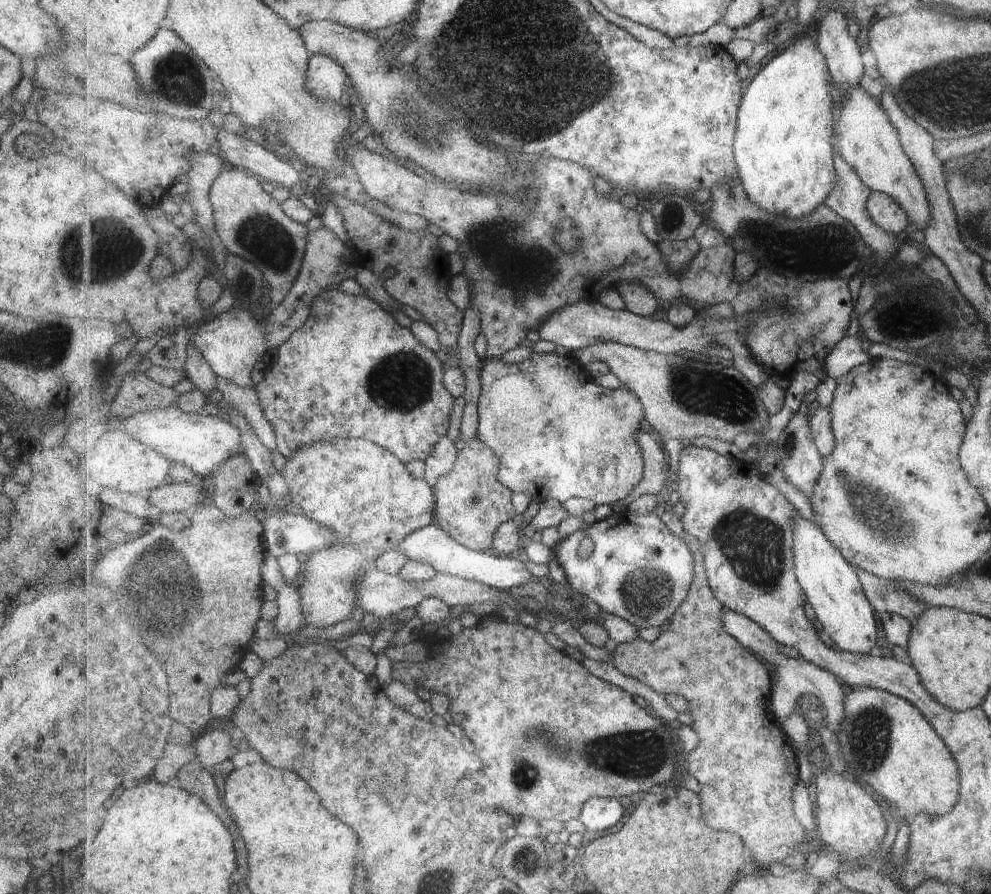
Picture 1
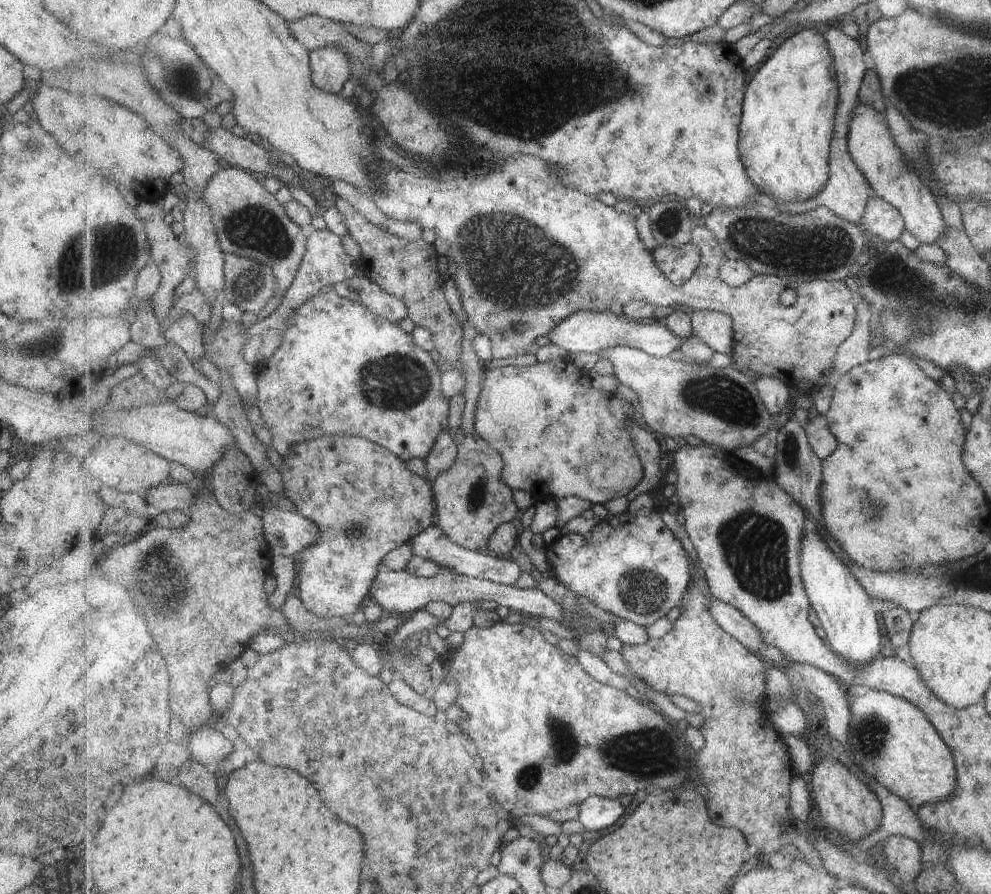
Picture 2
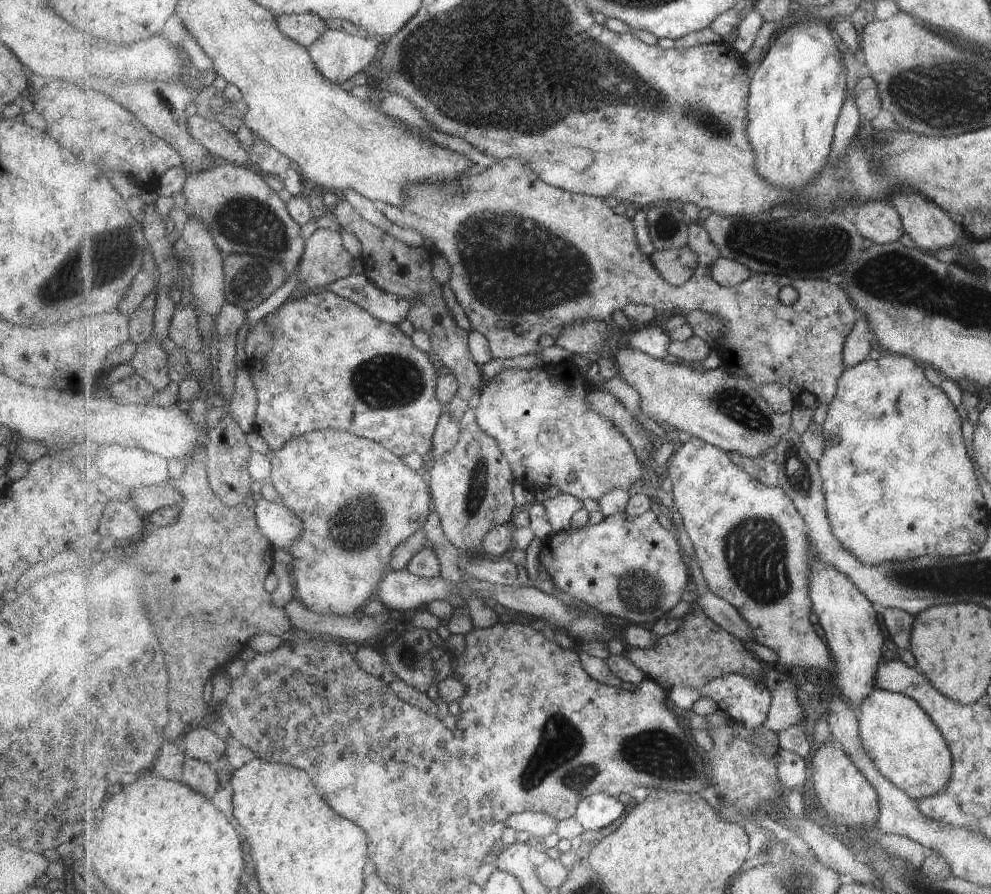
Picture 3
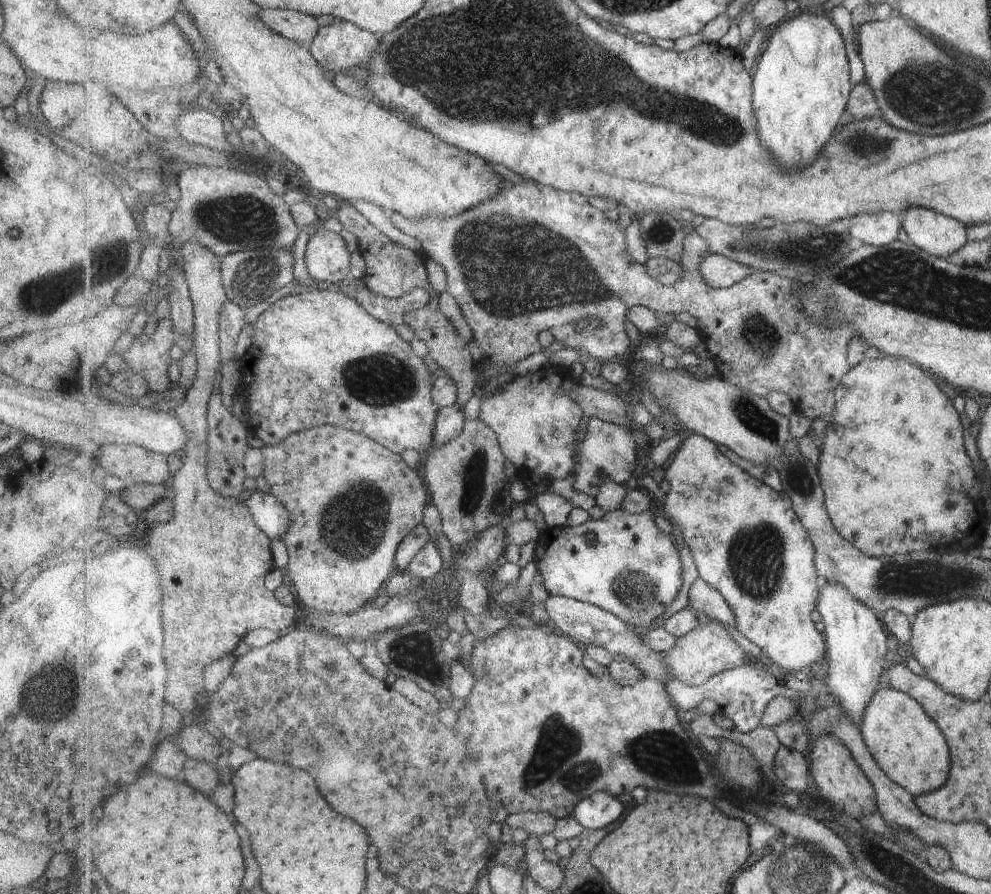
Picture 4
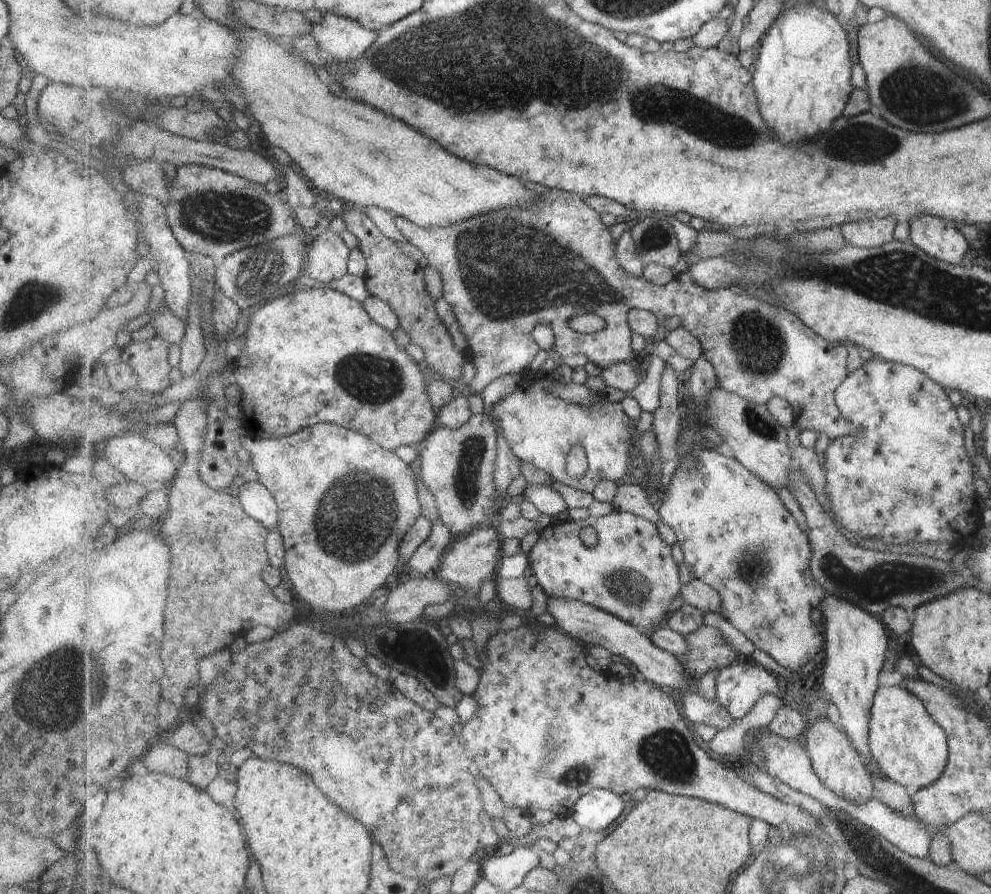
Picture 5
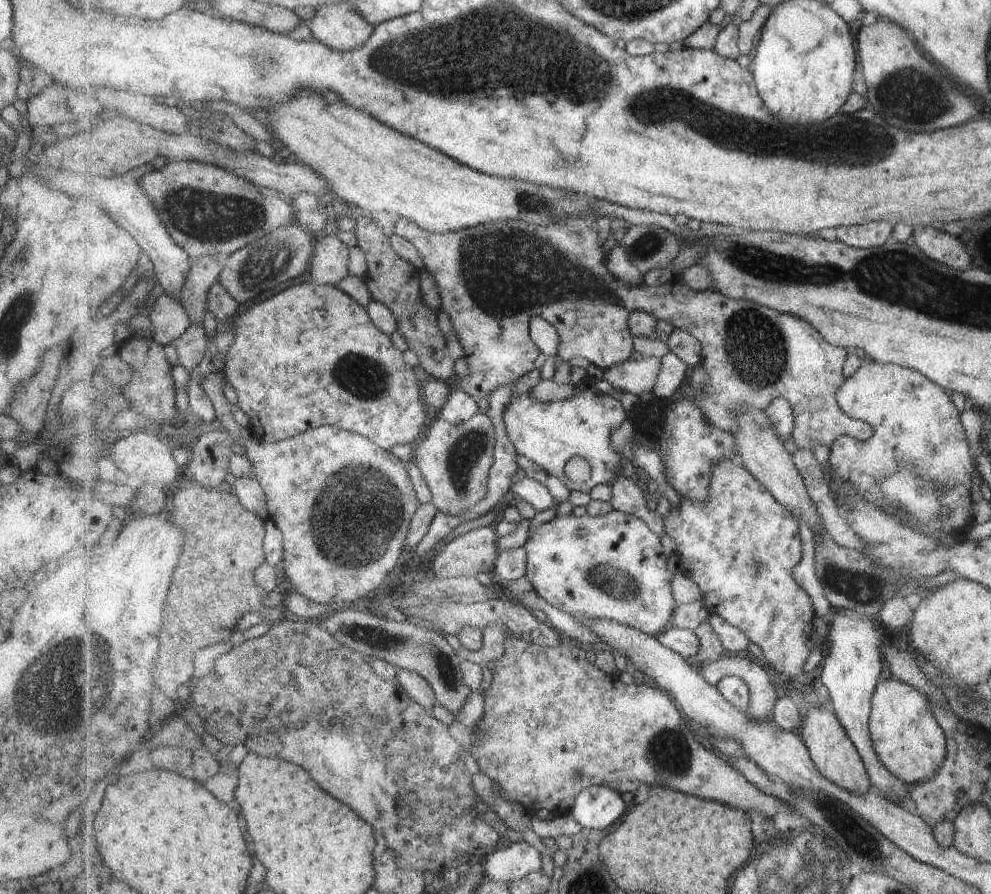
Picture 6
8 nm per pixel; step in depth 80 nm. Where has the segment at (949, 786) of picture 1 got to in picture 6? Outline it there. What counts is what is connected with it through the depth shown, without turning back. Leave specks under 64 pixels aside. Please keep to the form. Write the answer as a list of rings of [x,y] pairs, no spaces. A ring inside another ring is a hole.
[[[901,681],[877,684],[870,716],[873,748],[881,764],[907,786],[920,783],[942,765],[946,753],[943,731],[936,723],[931,704],[915,688]]]

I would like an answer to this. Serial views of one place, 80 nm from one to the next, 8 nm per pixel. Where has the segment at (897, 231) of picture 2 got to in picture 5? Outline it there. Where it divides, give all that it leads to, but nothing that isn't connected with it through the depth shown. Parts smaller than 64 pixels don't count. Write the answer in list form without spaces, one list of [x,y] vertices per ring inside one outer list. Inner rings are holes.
[[[889,217],[881,220],[857,221],[854,223],[845,223],[843,236],[851,245],[861,248],[878,247],[885,243],[895,240],[895,222]]]

